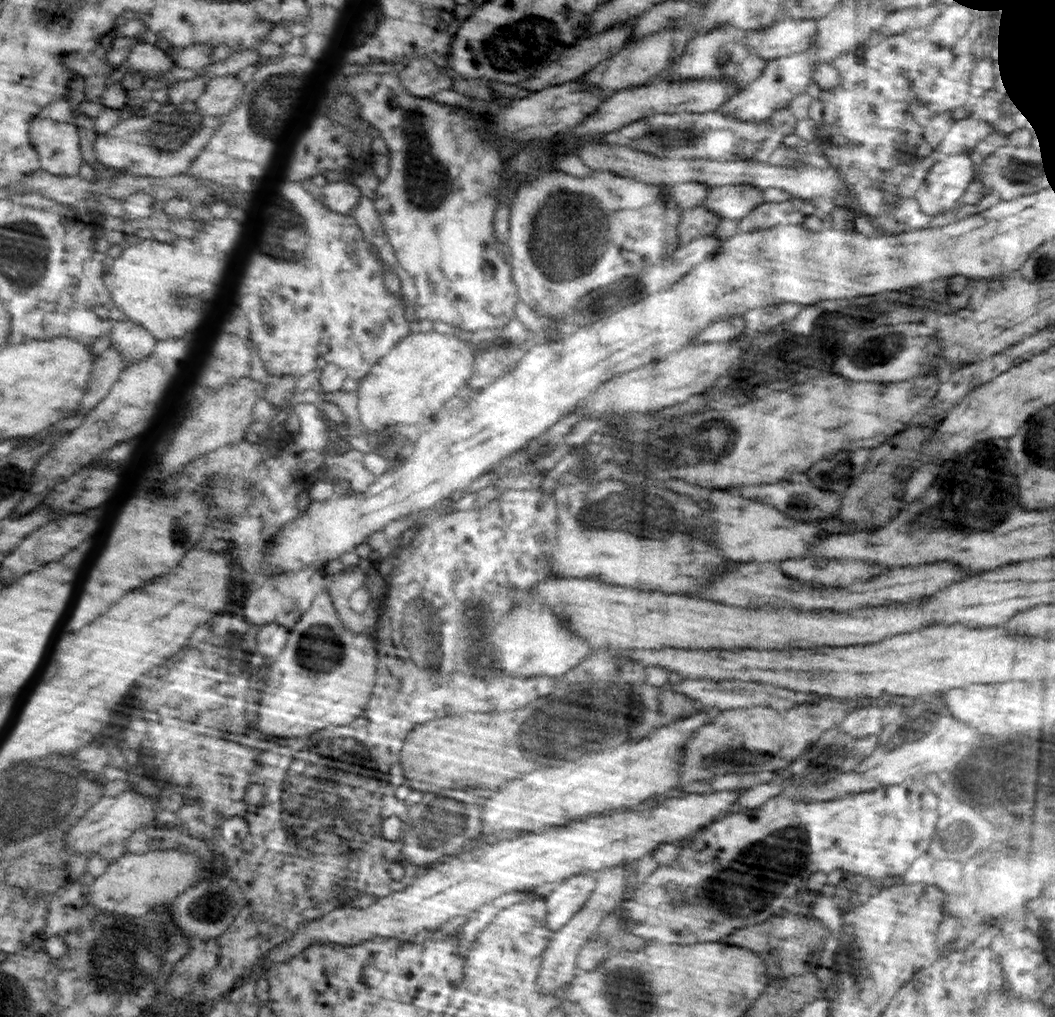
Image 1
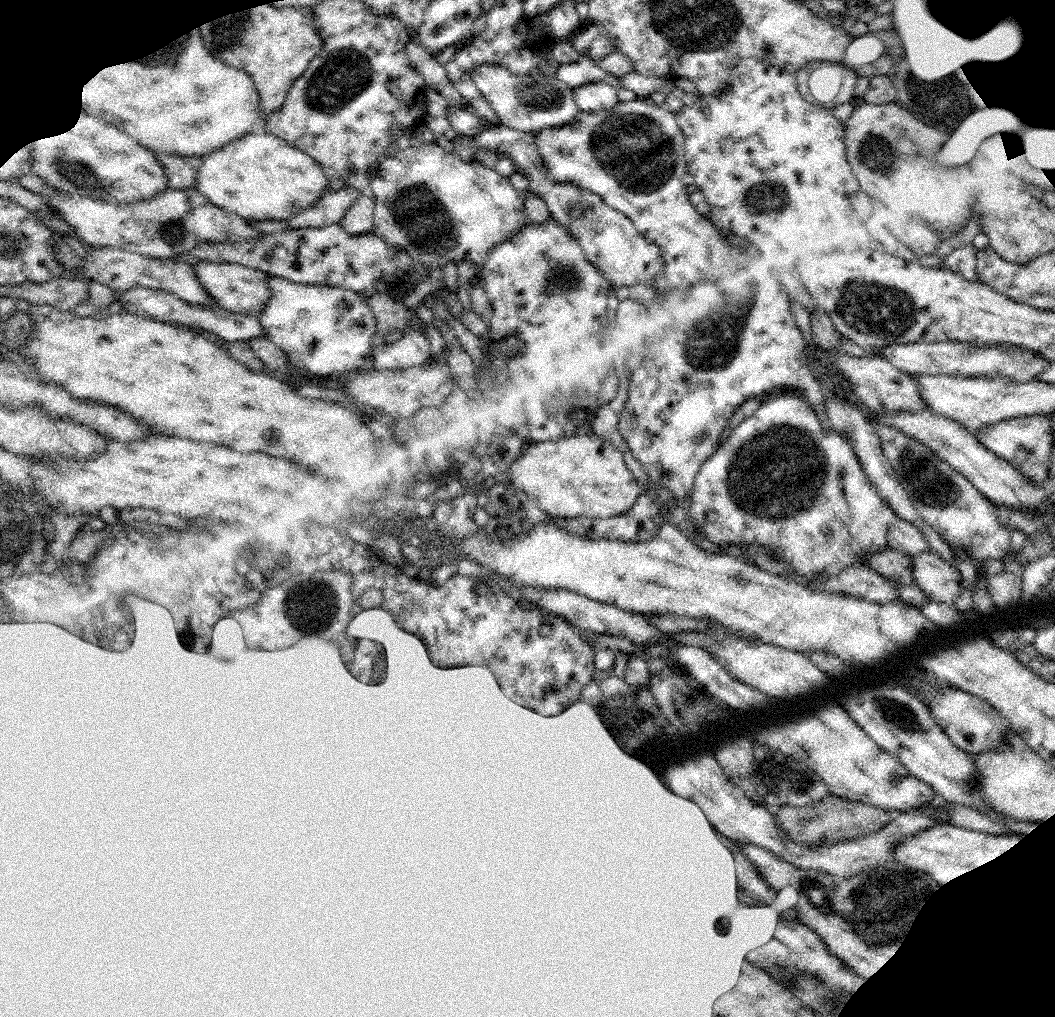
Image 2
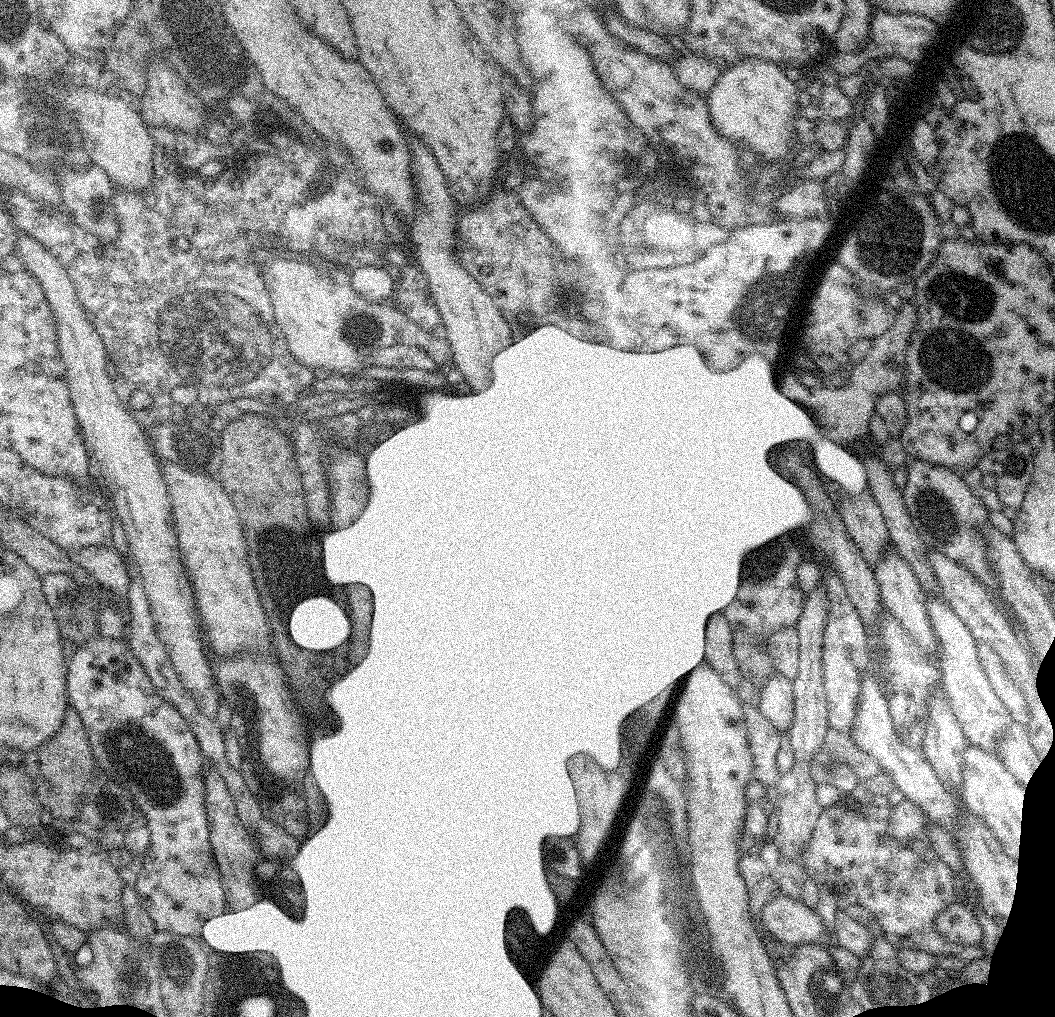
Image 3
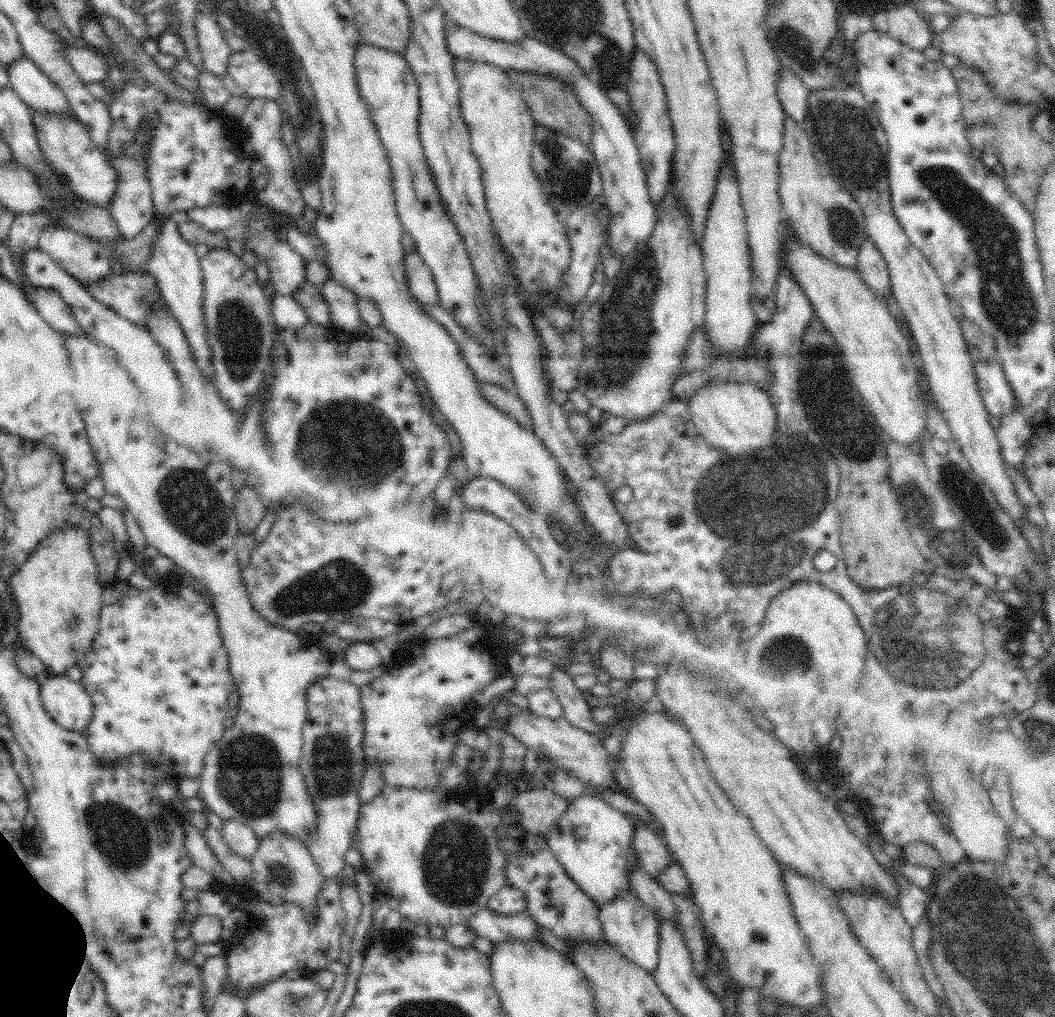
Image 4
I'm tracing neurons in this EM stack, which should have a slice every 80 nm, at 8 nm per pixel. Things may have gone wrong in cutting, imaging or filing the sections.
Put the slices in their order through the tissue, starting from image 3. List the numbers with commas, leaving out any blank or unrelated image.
3, 1, 2, 4

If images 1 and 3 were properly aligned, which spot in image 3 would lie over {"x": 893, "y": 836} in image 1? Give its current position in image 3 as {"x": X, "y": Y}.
{"x": 178, "y": 892}

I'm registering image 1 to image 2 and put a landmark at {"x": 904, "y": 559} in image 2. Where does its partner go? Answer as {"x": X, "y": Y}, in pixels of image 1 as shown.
{"x": 709, "y": 204}

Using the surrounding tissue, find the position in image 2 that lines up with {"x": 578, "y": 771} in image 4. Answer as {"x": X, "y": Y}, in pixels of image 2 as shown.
{"x": 394, "y": 374}

